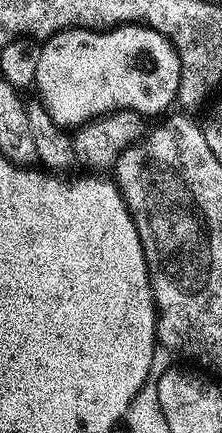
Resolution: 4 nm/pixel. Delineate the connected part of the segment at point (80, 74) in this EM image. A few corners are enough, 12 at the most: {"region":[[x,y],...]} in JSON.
{"region":[[143,24],[41,44],[60,128],[174,107],[179,54]]}

